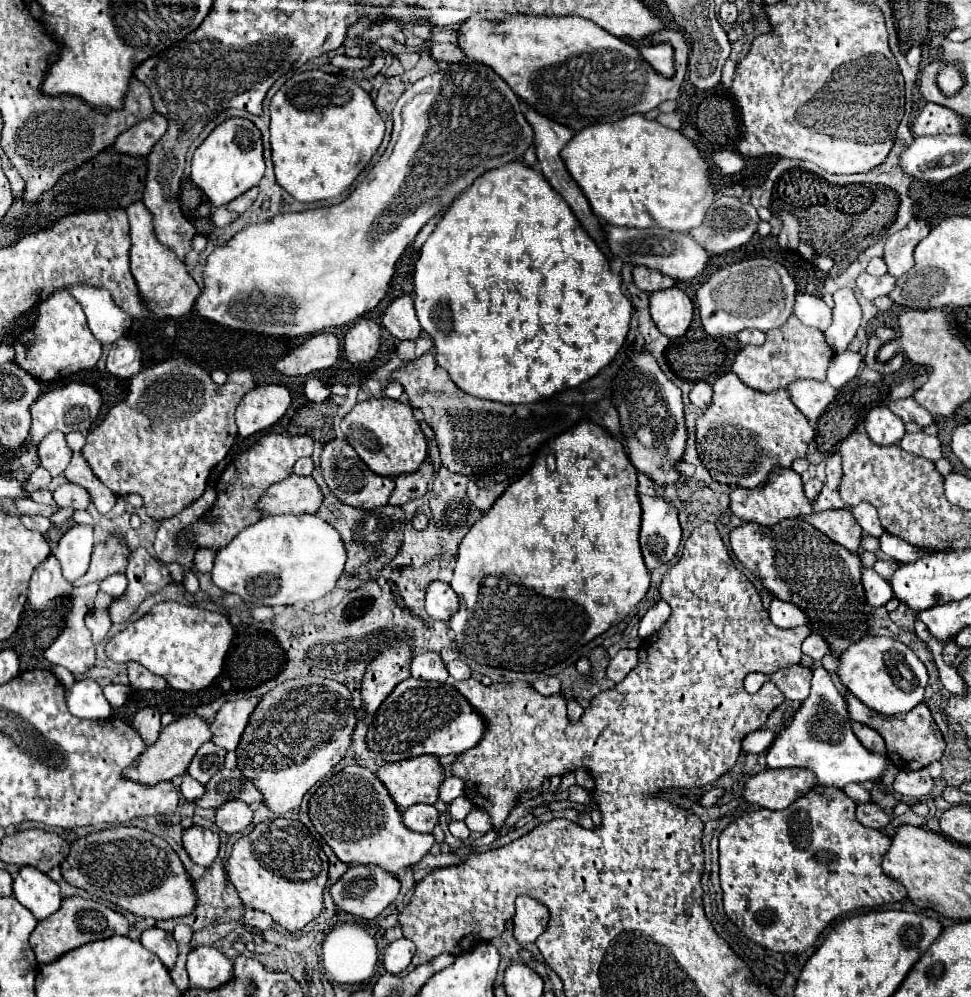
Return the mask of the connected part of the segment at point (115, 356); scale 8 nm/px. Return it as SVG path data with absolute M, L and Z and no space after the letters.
M119 339L111 345L107 355L107 371L121 379L131 379L143 367L143 353L133 339Z

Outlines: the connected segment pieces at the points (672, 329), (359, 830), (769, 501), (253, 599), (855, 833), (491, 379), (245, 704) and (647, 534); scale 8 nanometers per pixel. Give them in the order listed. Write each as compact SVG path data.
M677 287L663 289L649 295L651 317L657 329L667 337L681 337L693 319L691 299Z
M351 765L331 775L309 799L309 819L339 861L377 865L393 875L415 865L433 847L433 835L409 831L385 785L365 767Z
M777 467L775 471L771 471L767 483L763 483L761 487L755 489L735 489L731 493L731 511L741 519L741 521L751 521L757 525L765 525L765 527L773 527L783 519L789 517L801 517L801 515L809 515L811 503L809 499L803 495L803 481L801 475L795 473L793 469L781 469Z
M317 515L261 517L223 547L211 569L213 583L253 605L293 605L325 597L345 567L341 535Z
M817 785L783 811L757 809L721 831L719 873L725 913L751 941L777 953L803 953L839 915L907 897L905 887L881 869L881 859L889 851L891 839L881 831L863 827L855 817L855 809L857 803L841 789Z
M521 161L507 163L499 169L487 171L479 179L473 181L473 185L461 193L453 205L447 209L445 217L437 223L435 231L425 241L421 255L415 265L415 289L413 289L413 301L415 311L419 317L419 323L427 335L433 337L433 349L435 349L435 361L439 367L443 367L455 385L463 389L465 393L481 399L491 399L499 403L535 403L543 399L551 399L553 395L577 387L583 381L593 379L603 367L607 367L615 355L623 349L627 343L629 323L631 323L631 299L621 289L621 275L613 273L609 267L607 257L597 247L597 243L587 235L587 231L581 227L565 199L553 191L553 187L545 181L545 177L531 167L525 167Z
M257 697L253 699L237 699L237 701L227 701L217 715L209 721L211 727L211 741L225 749L225 751L233 751L239 745L241 733L249 721L249 715L253 713L255 705L257 705Z
M641 495L641 553L647 569L669 563L679 549L681 527L677 507L661 495Z

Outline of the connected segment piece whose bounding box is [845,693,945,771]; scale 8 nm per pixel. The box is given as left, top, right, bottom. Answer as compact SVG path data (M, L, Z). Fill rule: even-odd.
M847 693L845 699L847 699L847 709L849 709L849 715L853 721L865 723L881 733L881 737L885 739L885 745L887 745L889 761L895 767L899 767L901 771L919 771L919 769L927 767L929 763L941 759L941 755L945 751L945 739L943 739L937 723L933 721L933 715L931 715L927 703L919 703L917 707L913 707L913 711L905 713L905 719L903 719L903 717L885 717L873 709L869 709L867 705L863 705L851 693Z

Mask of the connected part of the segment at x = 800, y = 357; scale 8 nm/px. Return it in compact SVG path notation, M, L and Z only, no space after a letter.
M791 315L787 319L787 323L783 323L781 327L767 331L767 339L763 345L759 345L759 347L757 345L745 345L737 353L737 357L731 365L731 371L751 389L771 393L775 389L787 387L795 379L819 379L819 381L823 381L831 357L833 357L833 351L825 343L823 333L819 329L803 325L799 319L795 319L795 315Z

